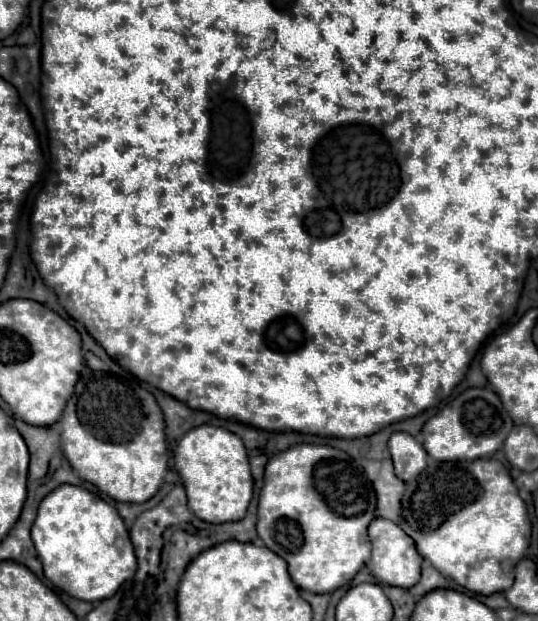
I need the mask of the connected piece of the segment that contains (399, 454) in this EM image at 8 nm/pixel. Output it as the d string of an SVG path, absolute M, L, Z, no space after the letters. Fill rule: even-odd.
M394 433L388 441L388 449L394 461L396 477L402 481L412 481L420 471L424 471L428 453L424 451L422 443L418 443L408 433Z

